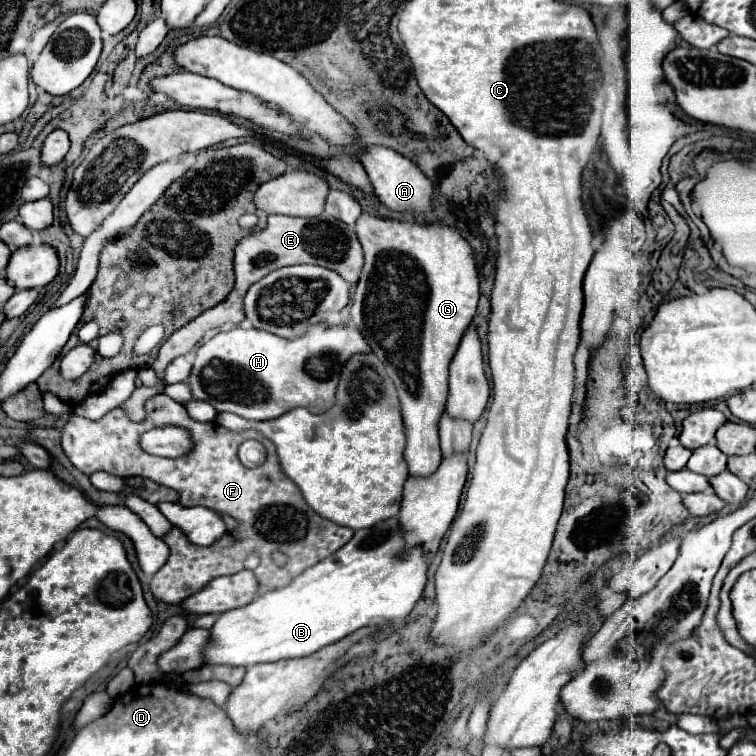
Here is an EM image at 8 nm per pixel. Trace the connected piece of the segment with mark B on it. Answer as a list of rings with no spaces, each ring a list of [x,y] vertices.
[[[395,518],[385,520],[367,530],[357,530],[355,536],[341,550],[301,572],[291,584],[277,590],[269,590],[243,608],[219,614],[215,626],[211,628],[211,646],[205,650],[207,664],[233,664],[249,668],[261,662],[303,658],[347,638],[359,628],[381,622],[403,622],[421,598],[421,592],[427,582],[427,560],[423,556],[423,550],[411,548],[401,560],[397,558],[397,552],[403,552],[403,548],[405,544]]]

